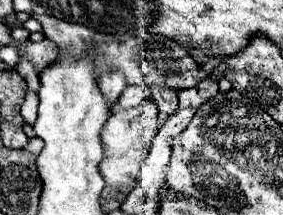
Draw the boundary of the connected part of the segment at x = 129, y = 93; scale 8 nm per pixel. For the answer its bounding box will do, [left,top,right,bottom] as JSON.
[118,86,150,108]

